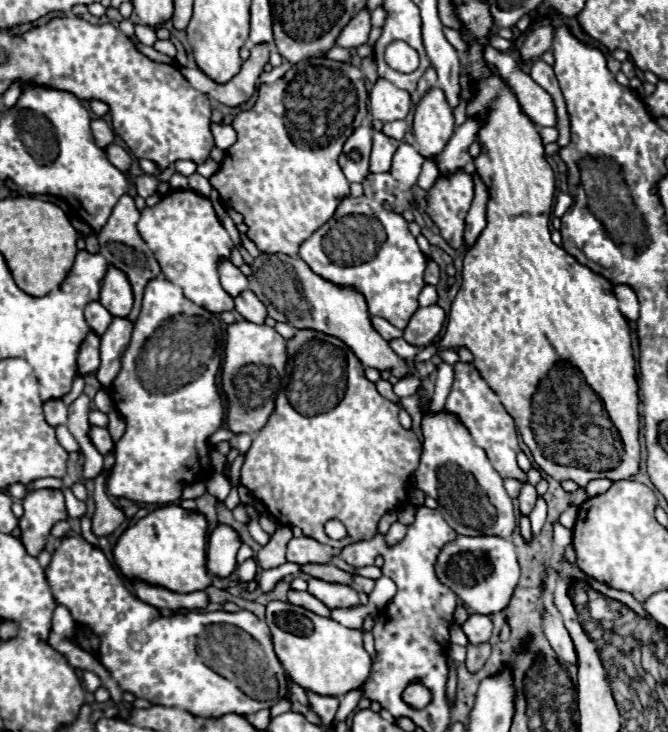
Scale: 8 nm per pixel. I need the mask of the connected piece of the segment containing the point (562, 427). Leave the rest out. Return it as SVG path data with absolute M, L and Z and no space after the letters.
M500 76L496 78L484 78L484 86L480 86L480 94L468 102L468 114L484 114L486 108L488 118L482 130L478 132L478 142L482 144L482 154L474 158L476 172L484 178L488 186L488 224L474 242L474 246L468 248L464 256L464 270L462 270L462 288L456 300L452 302L452 310L448 316L446 334L442 336L440 344L444 348L458 348L466 346L474 354L474 366L480 370L482 378L488 382L488 386L500 396L506 412L514 418L518 432L522 434L524 444L530 448L534 462L542 472L552 476L554 480L574 480L580 488L584 488L594 478L608 478L612 482L616 480L628 480L640 472L640 398L638 398L638 380L636 380L636 360L632 352L632 338L628 320L618 310L618 300L612 292L612 282L606 280L600 274L594 274L588 266L582 266L574 256L570 256L564 248L556 246L550 240L548 230L548 218L552 212L552 200L554 200L554 174L548 162L544 160L544 146L540 140L540 134L524 114L520 114L520 106L516 102L516 96L510 92L510 88L504 84Z

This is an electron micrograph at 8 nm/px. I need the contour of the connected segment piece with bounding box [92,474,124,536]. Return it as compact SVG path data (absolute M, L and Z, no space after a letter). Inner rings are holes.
M100 474L96 476L94 482L96 482L96 490L94 490L96 512L92 516L92 532L96 536L108 536L122 524L124 514L106 498L106 476Z

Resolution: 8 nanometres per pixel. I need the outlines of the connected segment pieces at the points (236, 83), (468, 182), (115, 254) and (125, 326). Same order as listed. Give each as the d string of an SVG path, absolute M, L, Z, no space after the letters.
M254 44L250 48L250 58L242 64L242 70L226 84L216 84L202 70L180 68L180 72L196 90L216 98L226 106L238 106L254 94L256 80L262 74L264 64L268 62L268 52L270 52L270 44Z
M456 172L450 178L438 178L428 192L428 214L440 228L440 236L452 246L462 246L464 218L474 198L474 182L466 172Z
M124 194L124 196L118 200L118 204L114 206L114 210L112 210L112 214L110 214L110 218L108 218L108 222L106 222L106 226L104 226L104 228L100 230L100 234L98 234L100 248L106 250L106 260L108 260L108 264L112 264L112 266L118 268L120 272L124 272L126 278L128 278L130 284L132 284L132 290L134 290L134 308L132 308L132 312L130 312L130 316L128 316L128 320L130 320L132 324L136 322L138 312L140 312L140 300L142 300L144 286L146 286L150 280L154 280L154 278L158 278L158 276L162 274L162 270L160 270L158 262L156 262L154 254L148 252L146 242L142 240L142 236L140 236L138 230L136 230L138 218L140 218L140 212L138 212L138 208L134 206L132 196Z
M114 318L100 338L100 366L96 370L96 378L104 390L112 388L112 382L122 368L122 354L128 348L130 334L132 324L126 318Z

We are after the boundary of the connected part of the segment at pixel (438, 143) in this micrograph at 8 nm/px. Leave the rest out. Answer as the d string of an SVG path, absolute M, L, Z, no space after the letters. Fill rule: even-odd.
M432 88L414 110L414 136L424 158L438 158L454 132L452 108L442 90Z

